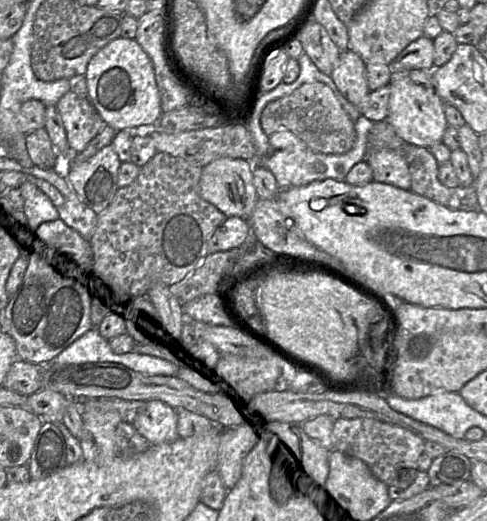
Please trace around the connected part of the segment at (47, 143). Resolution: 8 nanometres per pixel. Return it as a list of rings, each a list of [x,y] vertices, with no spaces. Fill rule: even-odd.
[[[45,127],[27,133],[26,146],[35,166],[68,173],[73,155],[61,155],[55,149]]]

